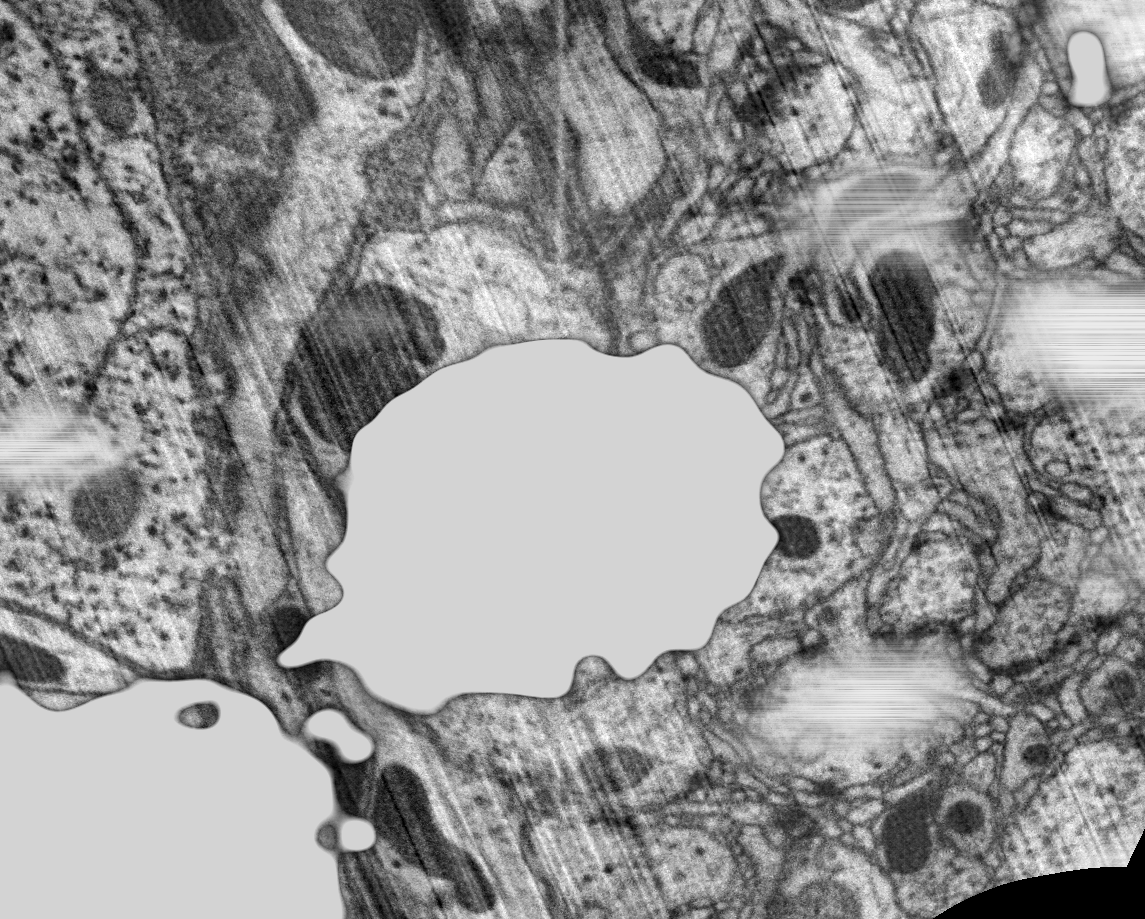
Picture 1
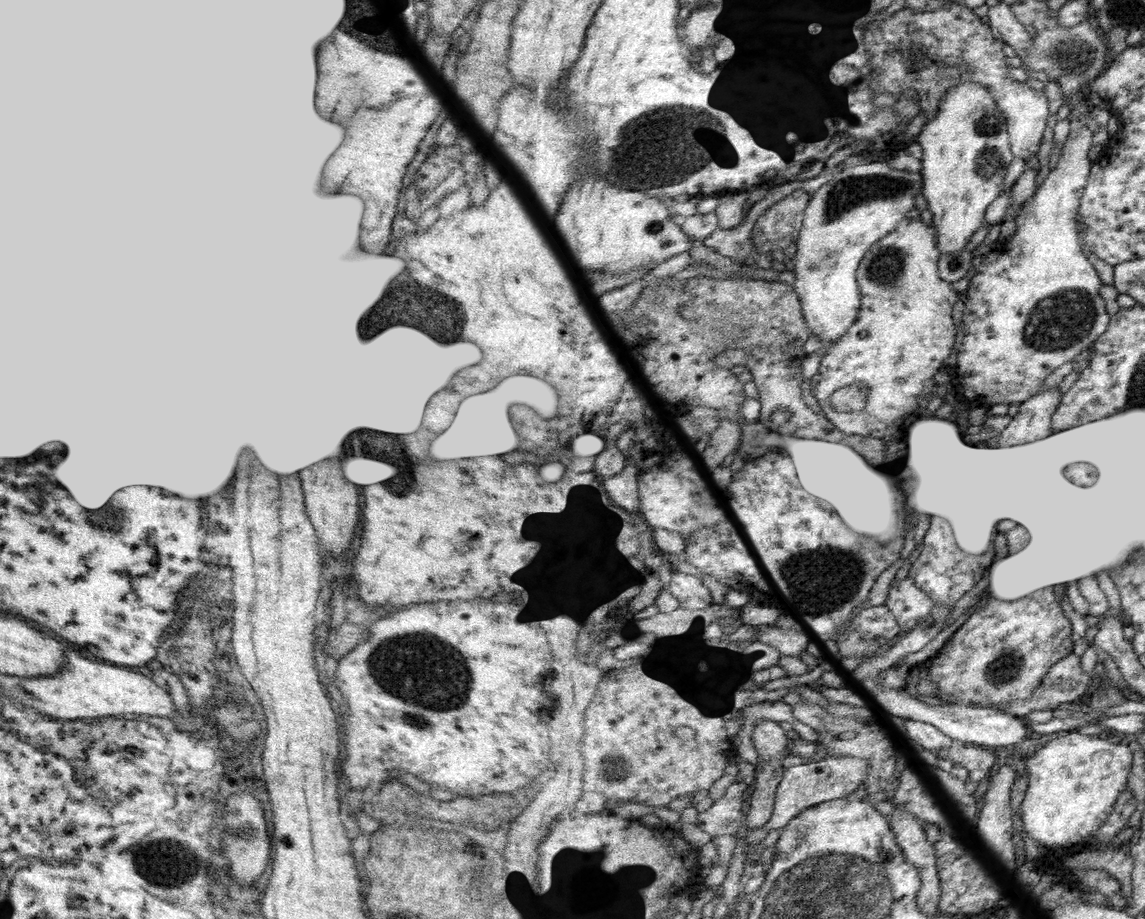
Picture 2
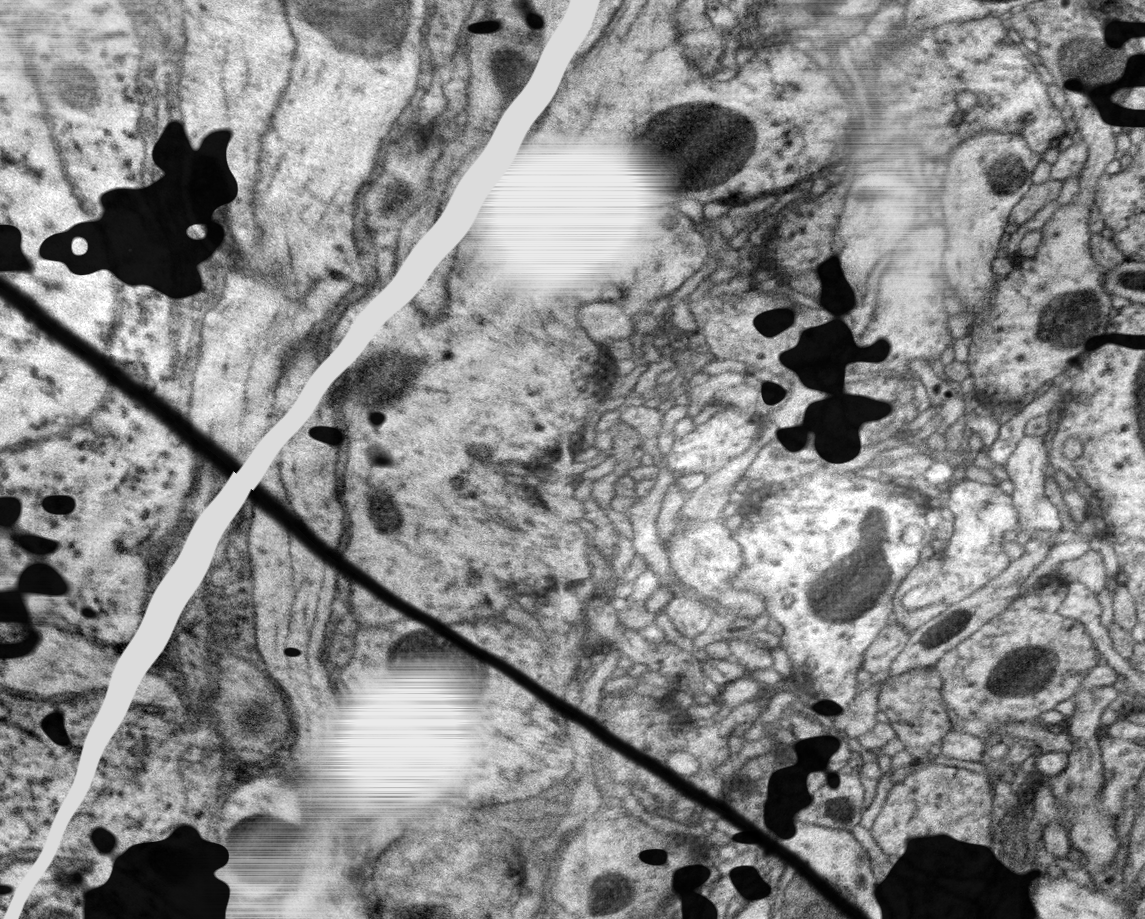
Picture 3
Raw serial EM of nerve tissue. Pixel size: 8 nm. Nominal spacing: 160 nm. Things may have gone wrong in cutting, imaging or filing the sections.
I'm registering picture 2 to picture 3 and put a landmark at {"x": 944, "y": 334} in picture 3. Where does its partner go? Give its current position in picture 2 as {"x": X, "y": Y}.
{"x": 930, "y": 330}

